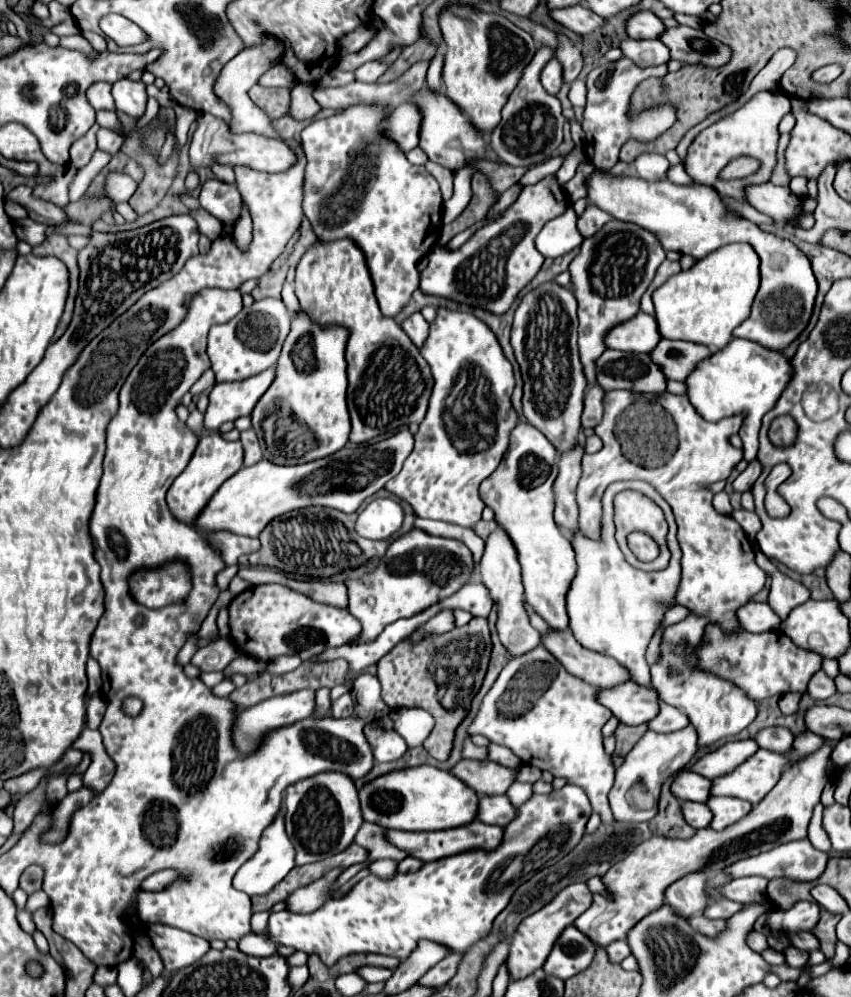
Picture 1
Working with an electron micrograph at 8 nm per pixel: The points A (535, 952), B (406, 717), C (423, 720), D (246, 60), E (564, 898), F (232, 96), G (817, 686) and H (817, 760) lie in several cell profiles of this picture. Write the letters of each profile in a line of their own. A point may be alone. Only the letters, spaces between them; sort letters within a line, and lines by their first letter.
A E
B C
D F
G
H

